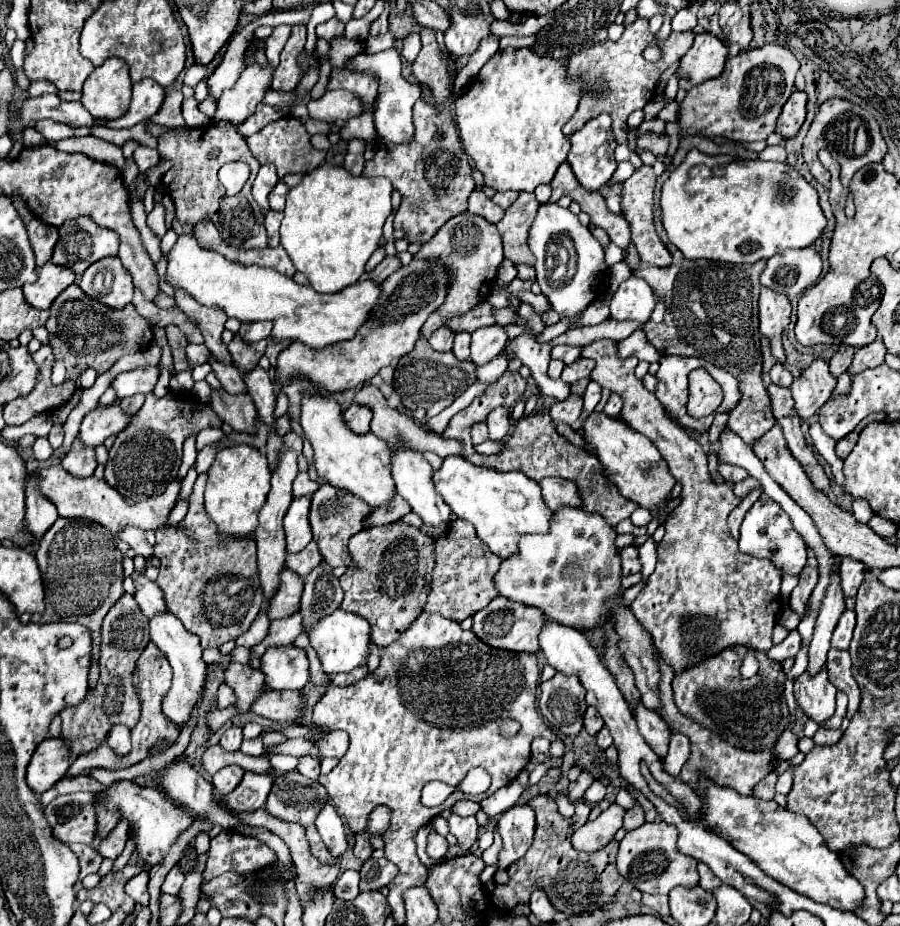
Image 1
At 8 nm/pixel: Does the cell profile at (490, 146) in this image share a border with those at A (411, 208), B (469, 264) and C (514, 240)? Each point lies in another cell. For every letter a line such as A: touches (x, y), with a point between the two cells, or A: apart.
A: touches (460, 140)
B: apart
C: touches (526, 191)

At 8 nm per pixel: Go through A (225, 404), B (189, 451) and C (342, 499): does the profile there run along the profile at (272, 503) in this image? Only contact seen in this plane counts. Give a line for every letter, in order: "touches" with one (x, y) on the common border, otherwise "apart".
A: apart
B: apart
C: apart

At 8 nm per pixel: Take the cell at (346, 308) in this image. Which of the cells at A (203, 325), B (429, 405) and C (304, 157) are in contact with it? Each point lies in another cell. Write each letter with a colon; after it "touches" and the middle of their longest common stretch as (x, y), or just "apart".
A: touches (202, 303)
B: apart
C: apart

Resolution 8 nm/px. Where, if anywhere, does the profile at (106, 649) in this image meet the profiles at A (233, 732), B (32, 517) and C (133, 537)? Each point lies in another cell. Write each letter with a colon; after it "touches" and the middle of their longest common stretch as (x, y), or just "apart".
A: apart
B: apart
C: apart

